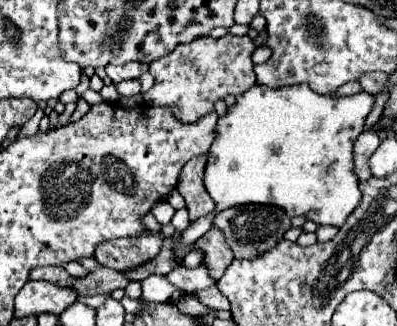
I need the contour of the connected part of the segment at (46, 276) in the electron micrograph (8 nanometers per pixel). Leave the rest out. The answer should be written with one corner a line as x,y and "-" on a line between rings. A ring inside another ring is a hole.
43,266
43,268
33,268
29,274
29,280
51,280
51,282
61,282
65,286
69,282
69,274
63,268
57,266

